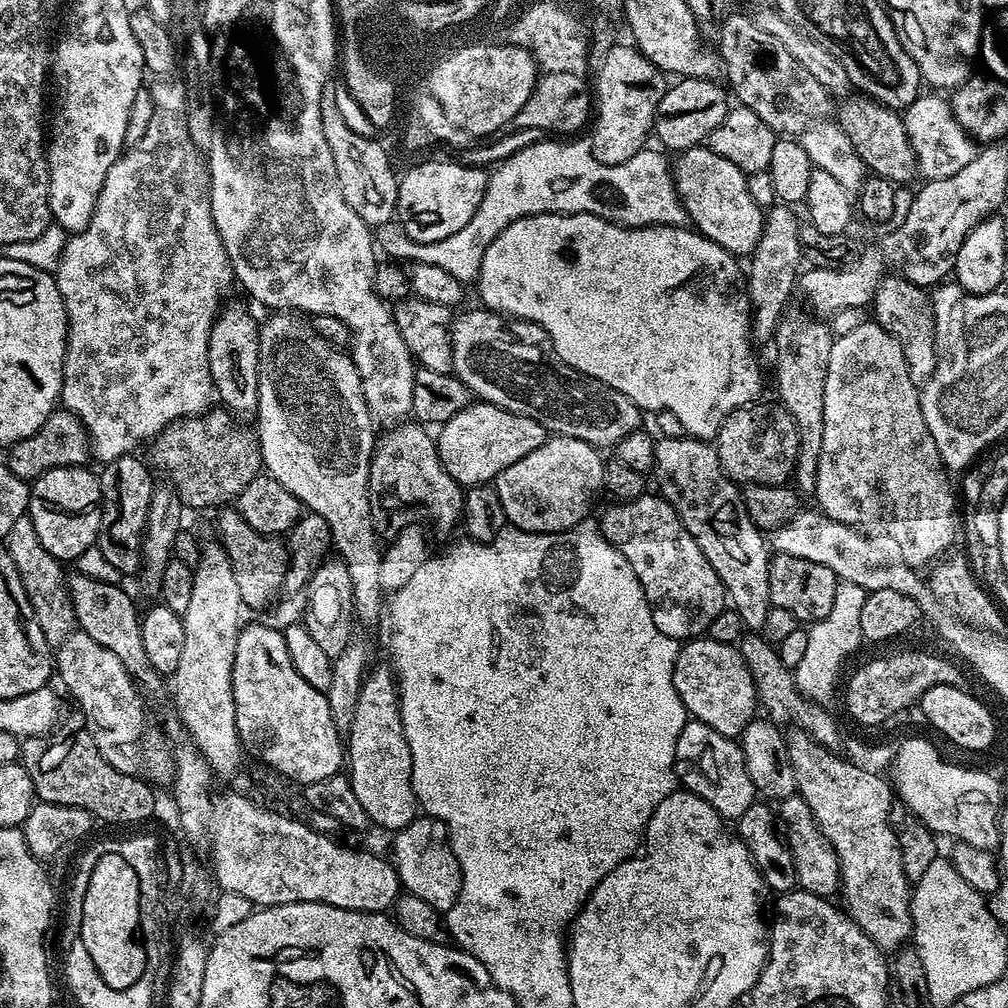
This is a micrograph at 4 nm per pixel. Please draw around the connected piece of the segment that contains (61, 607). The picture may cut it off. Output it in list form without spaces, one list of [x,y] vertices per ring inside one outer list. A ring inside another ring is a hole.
[[[27,514],[22,518],[18,518],[18,522],[14,522],[14,526],[6,538],[6,543],[10,554],[10,562],[14,562],[14,570],[18,570],[18,578],[22,578],[22,590],[26,590],[26,598],[30,598],[30,606],[34,610],[34,618],[38,618],[38,626],[46,638],[46,642],[50,646],[59,646],[70,640],[72,633],[77,631],[78,625],[72,599],[68,593],[65,565],[61,561],[56,560],[54,554],[50,554],[50,550],[46,550],[46,546],[42,546],[41,540],[38,539],[38,534],[34,530],[34,522]]]

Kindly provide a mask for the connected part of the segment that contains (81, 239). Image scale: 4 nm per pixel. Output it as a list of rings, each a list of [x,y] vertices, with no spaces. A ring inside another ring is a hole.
[[[164,92],[164,96],[168,96],[172,104],[168,104],[168,108],[160,108],[160,112],[154,109],[150,126],[146,126],[146,134],[142,134],[140,141],[131,145],[120,159],[114,162],[114,166],[110,166],[106,182],[102,182],[102,190],[98,194],[98,202],[94,206],[90,222],[65,244],[60,264],[54,273],[68,315],[68,345],[64,355],[64,385],[60,391],[60,398],[63,407],[84,423],[88,439],[92,441],[95,459],[100,459],[100,462],[117,460],[135,453],[139,444],[147,445],[165,428],[187,417],[204,415],[214,404],[208,347],[212,328],[216,325],[216,317],[222,311],[220,299],[224,296],[224,287],[227,286],[228,279],[233,279],[234,273],[228,251],[212,217],[212,201],[206,195],[210,177],[205,157],[200,149],[194,146],[190,130],[184,132],[184,116],[180,116],[180,96],[172,96],[172,92]]]

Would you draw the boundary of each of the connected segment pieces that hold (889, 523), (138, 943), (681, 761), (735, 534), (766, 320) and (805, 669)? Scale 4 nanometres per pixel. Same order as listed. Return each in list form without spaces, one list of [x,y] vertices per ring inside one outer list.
[[[869,322],[841,336],[839,333],[832,341],[830,366],[826,370],[822,454],[814,493],[814,499],[820,503],[817,504],[819,511],[873,537],[887,538],[915,570],[923,569],[923,564],[939,561],[956,540],[956,496],[952,493],[949,473],[938,454],[938,446],[926,426],[920,393],[921,389],[910,378],[902,346],[898,346],[885,328]]]
[[[118,853],[106,854],[105,857],[98,859],[98,864],[94,866],[93,874],[90,875],[89,886],[86,889],[85,901],[82,905],[81,932],[79,940],[86,946],[86,950],[90,953],[90,958],[94,958],[94,966],[98,970],[98,974],[102,978],[102,982],[106,982],[106,986],[110,986],[114,990],[126,990],[127,988],[136,988],[139,980],[144,976],[144,968],[149,967],[148,954],[144,952],[144,946],[141,937],[138,935],[140,931],[140,883],[138,875],[134,872],[134,867],[130,866],[126,857],[119,856]]]
[[[689,719],[682,734],[678,734],[676,775],[687,791],[710,802],[717,814],[728,822],[739,821],[758,796],[754,782],[750,782],[750,770],[746,770],[746,758],[739,743],[731,736],[718,734],[718,730],[700,720]]]
[[[687,434],[663,437],[656,440],[654,462],[659,495],[676,511],[690,538],[698,542],[698,550],[706,554],[706,562],[714,566],[724,584],[731,611],[740,615],[745,629],[763,629],[766,616],[773,608],[768,569],[770,548],[744,508],[741,489],[729,480],[720,465],[715,447]]]
[[[776,204],[765,213],[762,238],[749,261],[746,283],[752,307],[752,336],[757,343],[769,343],[775,337],[783,317],[782,310],[798,284],[803,248],[800,244],[800,220],[793,212],[789,205]]]
[[[843,582],[837,583],[834,594],[834,606],[830,606],[830,614],[826,618],[815,621],[808,628],[806,654],[802,662],[794,669],[796,686],[807,700],[828,702],[832,691],[836,688],[836,675],[844,664],[844,659],[862,644],[862,606],[866,606],[868,591],[862,586],[854,586]]]

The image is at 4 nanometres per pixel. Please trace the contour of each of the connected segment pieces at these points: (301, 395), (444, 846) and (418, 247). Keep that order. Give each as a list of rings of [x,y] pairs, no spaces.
[[[272,314],[268,321],[259,325],[260,329],[260,385],[258,386],[258,406],[256,407],[256,416],[260,420],[260,428],[258,427],[258,439],[260,441],[260,459],[263,467],[266,469],[267,475],[273,476],[278,482],[282,482],[282,486],[286,486],[286,490],[290,490],[290,494],[294,494],[294,498],[300,500],[301,505],[308,512],[316,512],[322,518],[326,518],[326,522],[332,531],[332,542],[335,551],[340,551],[339,559],[343,561],[345,567],[348,568],[350,574],[350,582],[353,590],[353,606],[355,608],[354,616],[357,621],[360,620],[364,624],[372,624],[380,616],[380,611],[386,608],[386,593],[383,586],[380,585],[379,570],[380,557],[382,548],[376,545],[378,533],[376,527],[372,524],[372,515],[370,514],[370,502],[368,501],[368,475],[370,474],[370,466],[372,465],[372,453],[374,451],[374,436],[372,440],[372,428],[374,429],[374,421],[372,413],[368,411],[368,404],[364,400],[364,391],[360,385],[360,375],[358,370],[352,364],[351,355],[344,356],[339,347],[333,346],[316,333],[315,327],[311,323],[308,324],[307,319],[301,318],[296,314]]]
[[[424,814],[395,833],[390,840],[390,863],[396,869],[403,891],[418,894],[418,898],[430,902],[430,906],[434,906],[441,914],[447,914],[456,905],[456,900],[460,896],[460,864],[456,860],[456,855],[452,853],[448,831],[441,820],[434,820]]]
[[[544,138],[541,144],[528,144],[525,148],[518,149],[509,160],[502,161],[496,169],[491,169],[484,197],[474,218],[470,218],[470,222],[466,222],[466,226],[462,226],[458,234],[450,234],[450,238],[442,238],[438,242],[418,244],[404,233],[399,223],[389,222],[375,229],[374,240],[379,251],[383,255],[385,252],[388,255],[385,257],[396,262],[408,260],[407,262],[442,266],[446,274],[454,274],[454,278],[469,282],[468,280],[475,281],[479,277],[484,252],[502,234],[502,230],[506,230],[506,226],[523,216],[541,216],[543,212],[593,212],[596,216],[611,220],[613,224],[623,224],[625,228],[647,228],[649,224],[684,226],[689,223],[680,195],[676,192],[670,160],[663,156],[663,151],[645,150],[621,164],[603,164],[594,158],[591,143],[587,139],[576,140],[573,144],[563,144],[560,140],[563,139]]]

